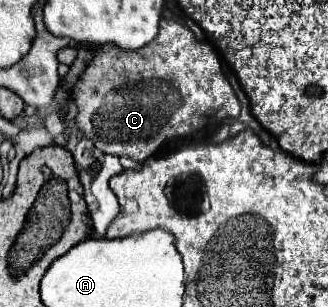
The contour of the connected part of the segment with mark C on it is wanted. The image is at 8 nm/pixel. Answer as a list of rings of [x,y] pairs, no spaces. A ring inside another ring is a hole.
[[[169,18],[159,22],[159,36],[139,50],[125,50],[115,44],[99,46],[93,62],[79,76],[73,98],[77,104],[75,120],[79,130],[105,154],[129,156],[137,162],[151,158],[165,142],[205,128],[213,118],[229,120],[239,116],[239,100],[223,76],[221,60],[213,44],[199,42],[187,26]]]

